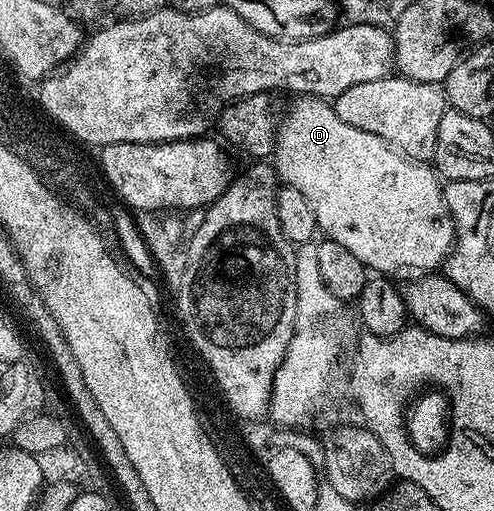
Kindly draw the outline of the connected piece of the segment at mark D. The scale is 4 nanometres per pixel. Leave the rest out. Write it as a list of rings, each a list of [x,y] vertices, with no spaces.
[[[298,95],[293,98],[290,110],[281,114],[278,123],[278,134],[274,140],[274,151],[272,164],[274,172],[278,174],[278,180],[282,185],[291,185],[308,199],[308,207],[312,207],[312,215],[316,215],[318,229],[321,230],[329,240],[340,243],[347,251],[352,251],[360,263],[366,265],[367,270],[378,275],[395,275],[401,269],[418,269],[414,271],[434,271],[443,264],[454,247],[454,221],[446,211],[446,200],[442,194],[444,185],[437,172],[425,161],[415,161],[404,153],[399,153],[393,145],[388,144],[384,139],[372,135],[372,131],[360,131],[360,127],[352,127],[352,123],[344,123],[340,115],[336,115],[333,104],[329,100],[312,97],[309,95]]]

